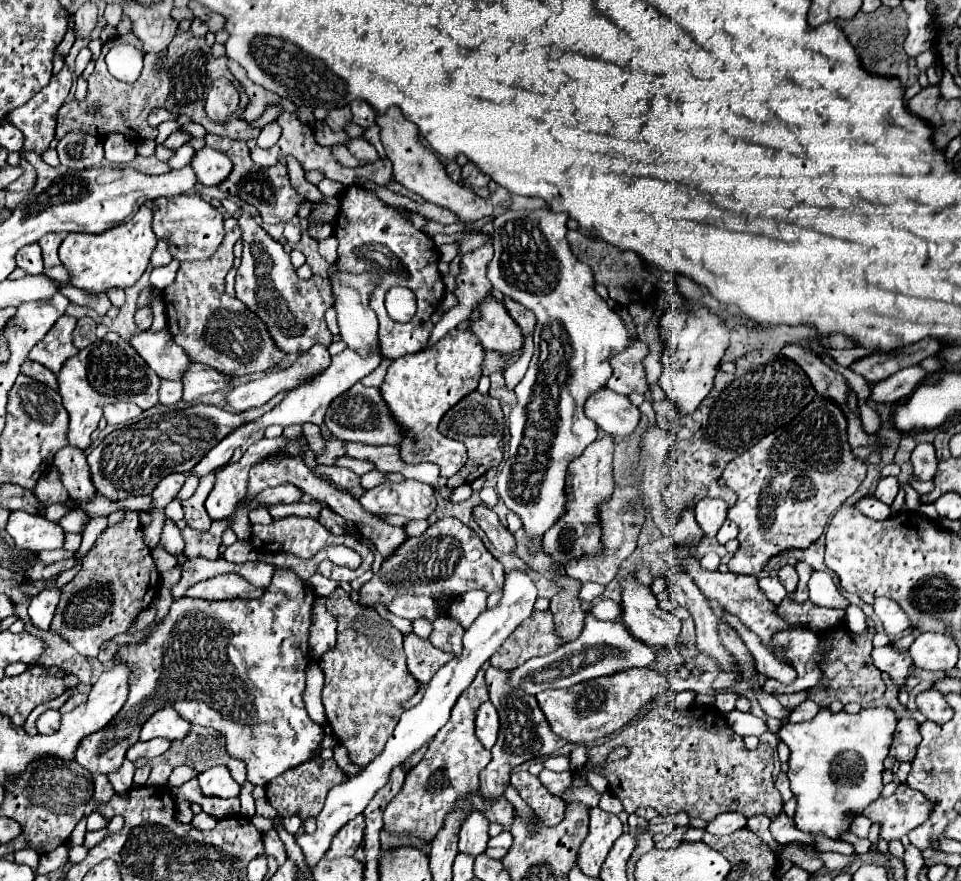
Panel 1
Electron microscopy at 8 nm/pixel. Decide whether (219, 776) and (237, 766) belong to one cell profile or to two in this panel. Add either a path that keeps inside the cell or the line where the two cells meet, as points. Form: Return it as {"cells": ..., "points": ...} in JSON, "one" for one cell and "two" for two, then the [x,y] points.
{"cells":"two","points":[[226,766],[228,771],[230,771],[232,779],[241,788]]}

